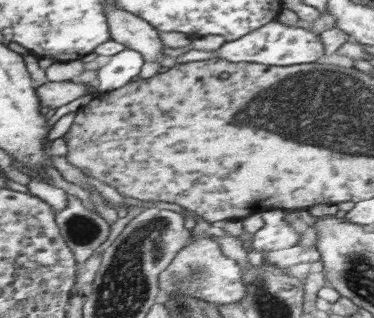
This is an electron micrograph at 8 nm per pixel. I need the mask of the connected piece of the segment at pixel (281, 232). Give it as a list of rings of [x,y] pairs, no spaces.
[[[270,207],[261,212],[265,224],[256,233],[252,234],[249,247],[256,251],[272,251],[273,249],[286,249],[299,243],[300,232],[296,232],[294,227],[284,221],[287,209]]]

